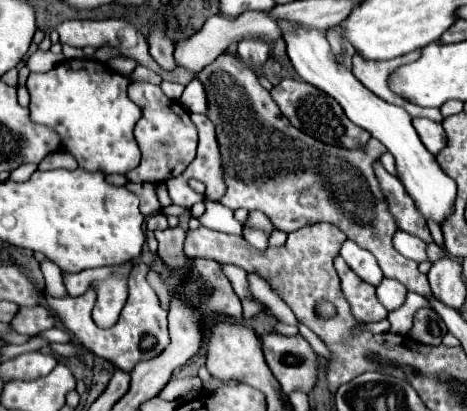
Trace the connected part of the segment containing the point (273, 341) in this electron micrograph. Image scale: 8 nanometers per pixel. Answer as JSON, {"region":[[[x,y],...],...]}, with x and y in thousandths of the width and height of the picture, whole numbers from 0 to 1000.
{"region":[[[567,810],[559,820],[559,839],[567,878],[597,927],[606,956],[662,956],[675,942],[687,893],[683,864],[645,815],[610,820],[593,810]]]}

